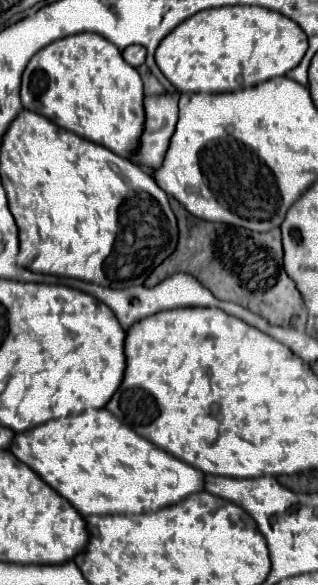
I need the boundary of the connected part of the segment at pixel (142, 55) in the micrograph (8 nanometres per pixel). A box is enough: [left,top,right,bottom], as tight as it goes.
[122,45,146,67]

